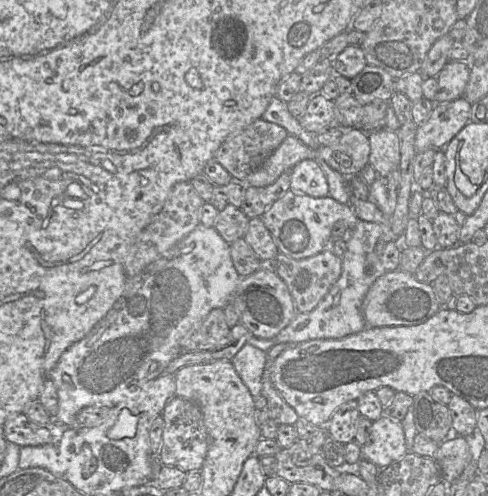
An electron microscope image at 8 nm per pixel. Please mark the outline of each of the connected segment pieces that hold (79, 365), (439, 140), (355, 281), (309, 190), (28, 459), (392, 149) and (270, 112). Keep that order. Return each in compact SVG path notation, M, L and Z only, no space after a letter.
M201 223L184 239L177 243L166 253L158 257L154 262L150 263L137 275L127 278L122 293L113 303L107 313L90 329L90 331L80 340L72 344L61 356L50 373L50 380L55 384L59 408L55 416L52 416L52 423L55 421L59 424L65 424L69 427L78 427L76 417L78 413L85 407L90 406L106 406L114 407L115 409L127 408L133 415L140 412L164 410L168 402L176 396L175 377L169 374L166 369L170 362L177 358L182 353L181 340L191 331L196 325L201 323L206 316L215 308L224 308L229 301L231 294L240 280L240 275L237 273L231 256L230 245L221 237L214 227L206 227Z
M464 97L436 103L423 125L418 126L415 138L416 154L428 149L444 149L471 119L470 104Z
M358 219L350 232L347 249L342 256L341 275L320 303L310 312L297 313L273 338L261 339L251 336L247 344L267 352L279 343L298 344L313 339L340 339L365 329L367 324L362 313L363 301L375 280L387 272L380 256L375 252L375 244L383 235L380 224Z
M304 159L290 171L290 189L311 197L325 197L328 195L328 181L315 160Z
M24 446L20 449L19 468L44 468L52 474L64 477L65 465L60 461L58 446Z
M379 128L367 132L370 143L369 163L385 178L400 163L400 139L397 132Z
M277 98L271 99L268 106L261 115L265 121L278 124L285 128L288 134L297 137L305 145L312 149L321 147L316 139L316 134L305 130L299 120L291 115L287 103Z

